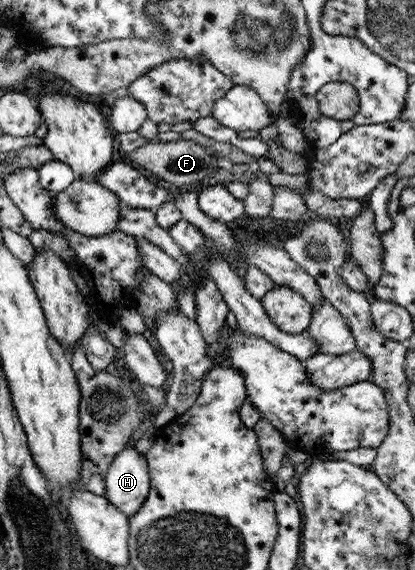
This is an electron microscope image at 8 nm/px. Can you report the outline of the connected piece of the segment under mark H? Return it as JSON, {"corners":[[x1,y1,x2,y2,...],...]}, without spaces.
{"corners":[[124,447,103,475,104,497,128,518,146,499,149,475,146,459,134,447]]}

